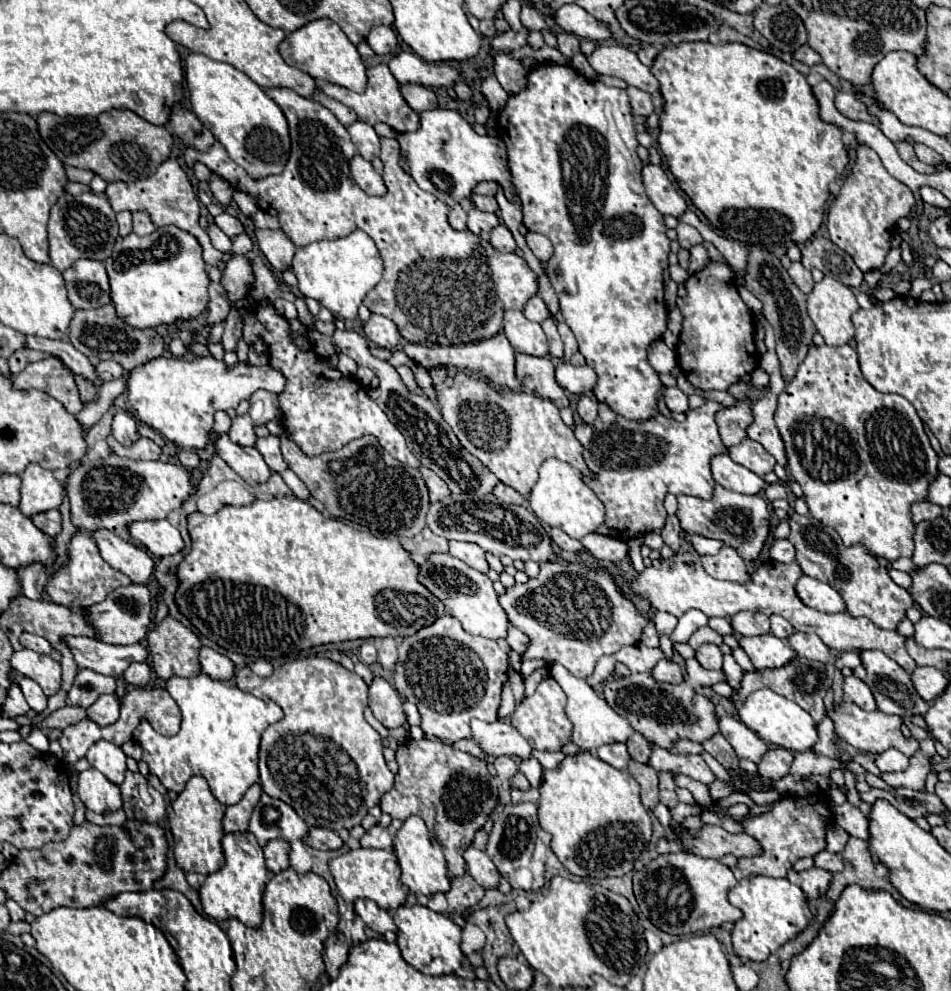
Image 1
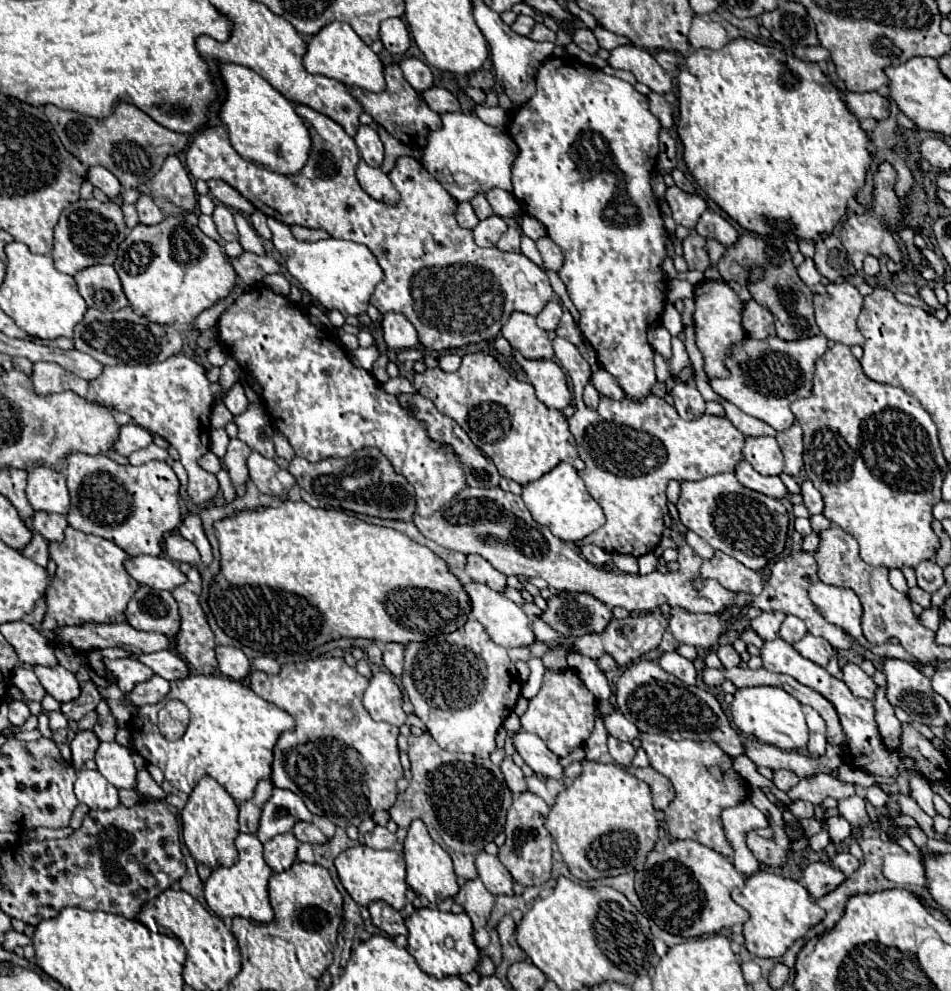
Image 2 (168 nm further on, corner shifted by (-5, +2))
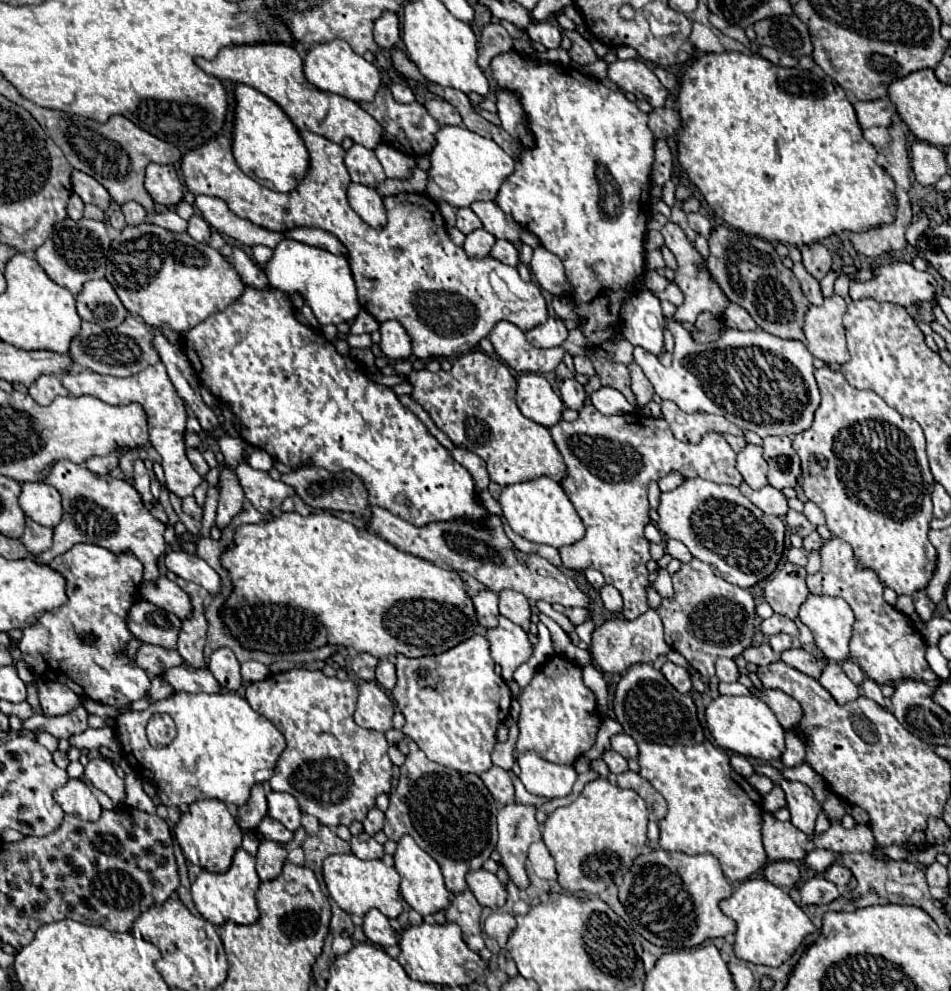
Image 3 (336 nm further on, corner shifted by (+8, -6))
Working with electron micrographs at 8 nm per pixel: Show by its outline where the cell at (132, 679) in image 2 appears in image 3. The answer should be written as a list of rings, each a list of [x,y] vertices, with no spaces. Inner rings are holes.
[[[75,544],[71,550],[57,556],[49,566],[67,578],[69,600],[59,608],[45,612],[37,624],[23,630],[23,636],[19,640],[19,650],[23,660],[39,676],[39,656],[41,656],[47,672],[45,678],[57,676],[57,680],[65,682],[75,694],[83,698],[91,698],[95,702],[103,702],[111,706],[127,706],[135,700],[145,698],[151,680],[147,672],[135,664],[135,660],[125,656],[127,642],[133,638],[133,634],[127,628],[129,608],[139,600],[137,588],[143,576],[143,564],[131,552],[113,552],[97,544]]]

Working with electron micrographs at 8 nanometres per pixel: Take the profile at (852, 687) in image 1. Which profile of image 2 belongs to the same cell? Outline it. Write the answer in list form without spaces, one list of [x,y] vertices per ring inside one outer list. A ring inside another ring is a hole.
[[[846,664],[842,668],[842,672],[844,672],[844,682],[852,690],[854,696],[874,700],[874,694],[878,690],[878,686],[874,684],[874,680],[868,674],[864,674],[856,664]]]

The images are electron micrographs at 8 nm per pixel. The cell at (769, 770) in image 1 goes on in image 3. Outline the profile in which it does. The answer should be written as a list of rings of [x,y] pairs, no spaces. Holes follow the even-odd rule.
[[[775,786],[769,794],[765,794],[765,796],[763,796],[763,808],[765,808],[767,812],[775,812],[775,810],[785,808],[785,806],[787,806],[785,792],[783,792],[779,786]]]

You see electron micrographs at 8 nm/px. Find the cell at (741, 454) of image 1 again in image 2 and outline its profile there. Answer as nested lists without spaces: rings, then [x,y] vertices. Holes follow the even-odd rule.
[[[760,436],[760,438],[746,438],[746,446],[742,450],[744,458],[750,466],[766,476],[776,476],[784,468],[784,456],[778,448],[776,438]]]

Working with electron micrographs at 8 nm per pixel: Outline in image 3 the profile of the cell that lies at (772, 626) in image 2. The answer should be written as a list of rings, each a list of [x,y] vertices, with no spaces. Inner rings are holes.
[[[773,614],[771,618],[763,620],[761,632],[765,636],[773,636],[773,634],[779,634],[779,632],[785,632],[785,634],[791,634],[791,636],[799,636],[797,624],[793,620],[789,620],[787,616],[781,616],[781,614]]]

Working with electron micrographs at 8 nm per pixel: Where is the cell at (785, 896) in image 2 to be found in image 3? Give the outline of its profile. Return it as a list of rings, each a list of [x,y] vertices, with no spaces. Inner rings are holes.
[[[751,878],[741,882],[729,898],[721,902],[721,910],[725,916],[737,922],[735,932],[735,956],[747,960],[751,964],[765,964],[765,966],[781,966],[803,942],[805,936],[815,932],[813,922],[807,914],[791,900],[775,884],[767,882],[765,878]]]

